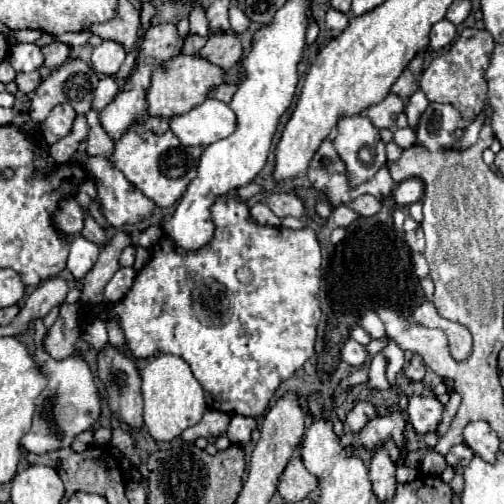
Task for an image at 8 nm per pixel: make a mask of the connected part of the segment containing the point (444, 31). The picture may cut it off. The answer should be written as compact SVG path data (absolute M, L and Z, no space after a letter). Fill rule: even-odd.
M448 19L438 21L438 23L432 27L428 49L440 51L440 49L444 49L446 45L450 45L452 39L456 37L456 29L458 29L458 27L456 27L452 21L448 21Z

